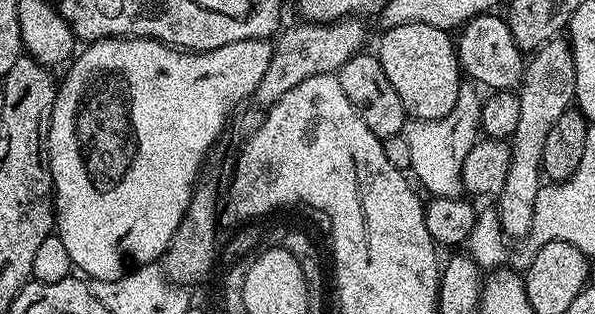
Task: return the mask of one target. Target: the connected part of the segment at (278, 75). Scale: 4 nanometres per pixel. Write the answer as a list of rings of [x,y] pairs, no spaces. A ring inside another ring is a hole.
[[[347,17],[344,21],[333,21],[329,25],[312,25],[298,23],[292,29],[284,28],[274,42],[273,59],[269,59],[269,67],[257,83],[253,101],[262,107],[276,105],[297,83],[309,79],[318,73],[338,74],[339,68],[364,48],[363,40],[367,37],[364,22],[358,17]],[[287,29],[287,30],[286,30]]]

